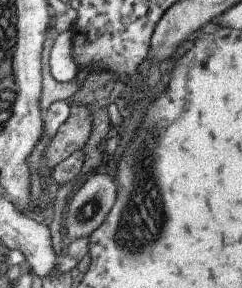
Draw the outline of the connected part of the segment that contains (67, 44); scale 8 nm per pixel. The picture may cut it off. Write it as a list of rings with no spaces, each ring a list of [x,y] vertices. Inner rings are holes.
[[[67,30],[55,38],[53,47],[49,51],[49,73],[59,83],[69,83],[80,71],[76,59],[69,56],[74,48],[73,36],[70,30]]]

